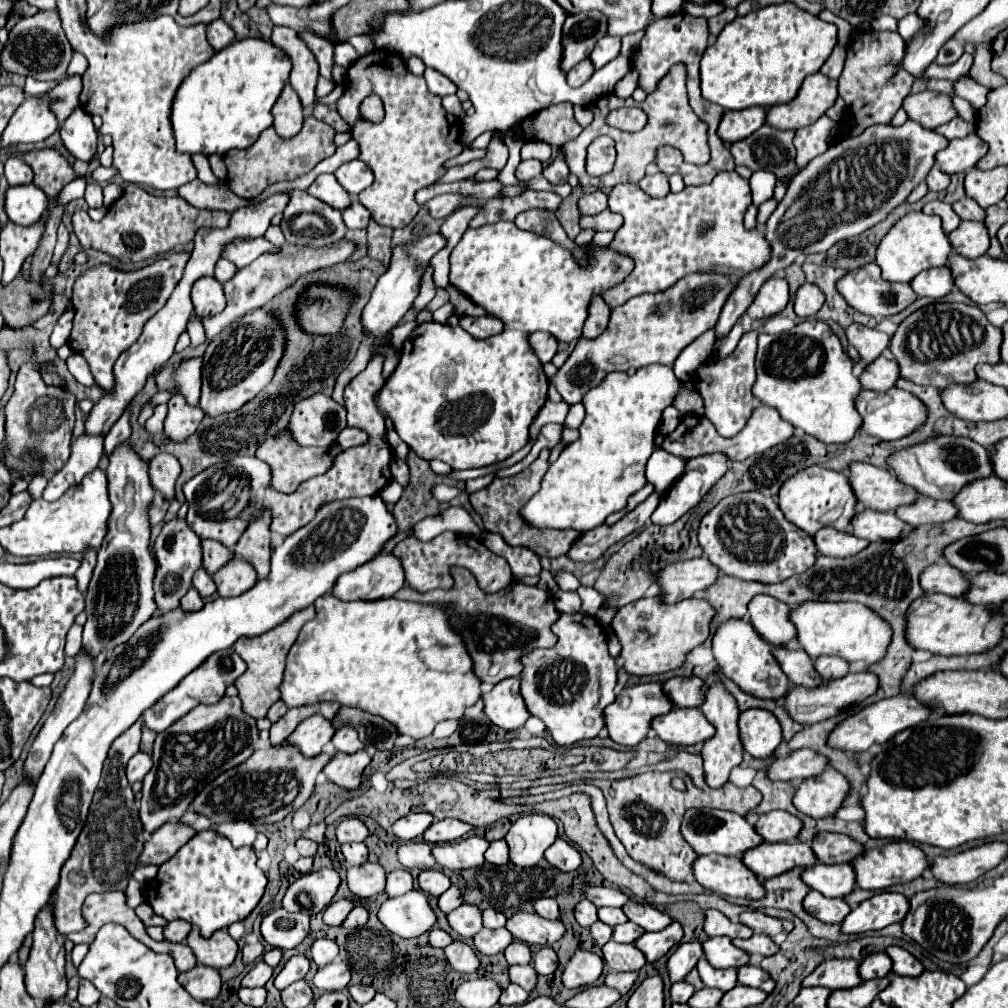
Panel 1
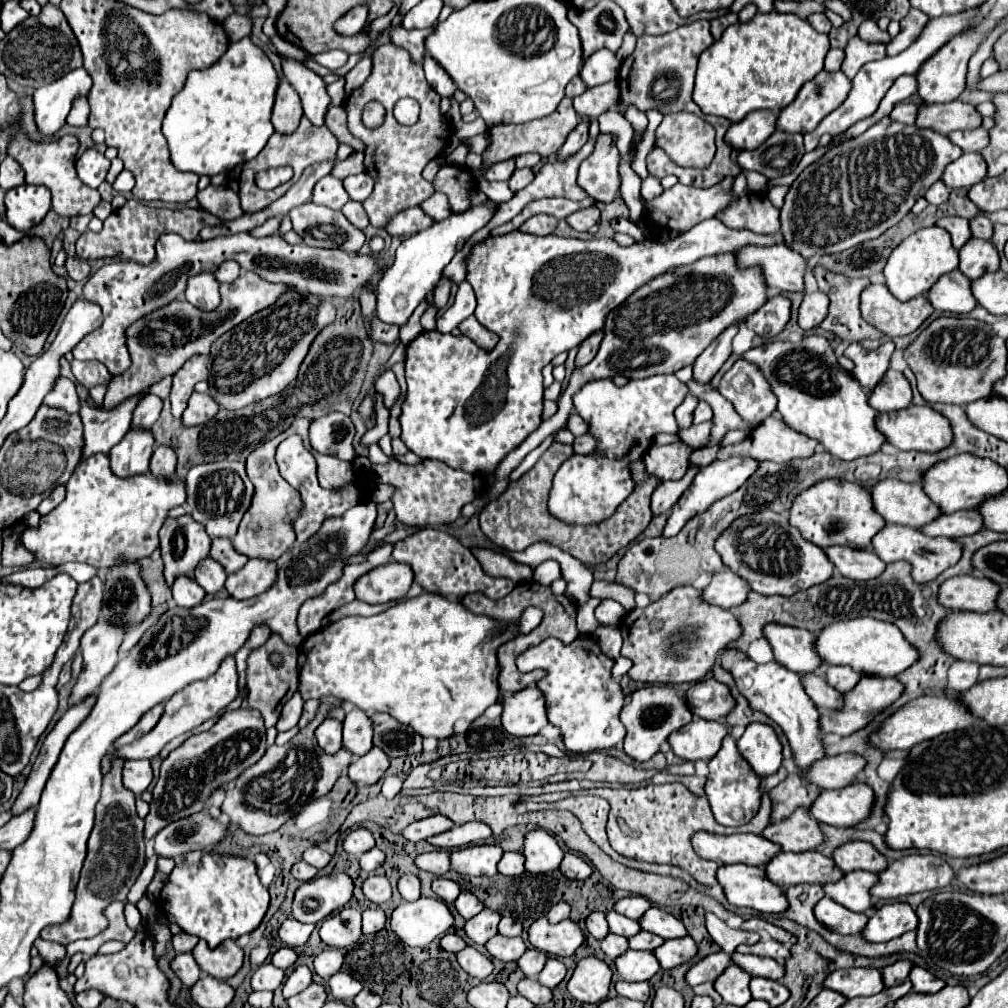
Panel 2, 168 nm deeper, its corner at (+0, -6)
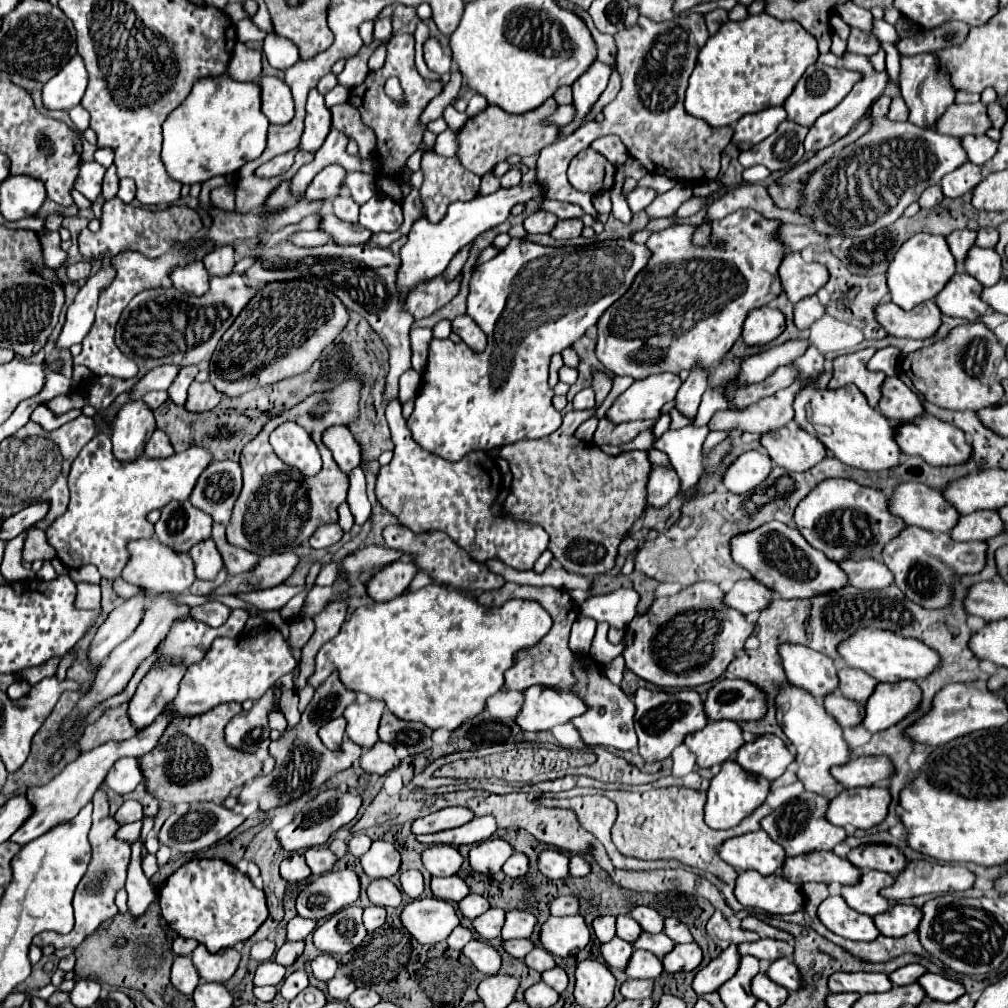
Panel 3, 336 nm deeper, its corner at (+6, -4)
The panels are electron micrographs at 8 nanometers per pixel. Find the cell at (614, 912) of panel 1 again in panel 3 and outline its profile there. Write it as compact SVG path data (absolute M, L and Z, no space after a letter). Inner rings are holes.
M617 916L617 936L627 940L627 942L635 942L641 934L641 926L631 918L631 916Z

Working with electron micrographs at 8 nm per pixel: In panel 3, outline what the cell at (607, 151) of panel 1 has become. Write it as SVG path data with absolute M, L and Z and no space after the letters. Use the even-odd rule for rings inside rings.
M699 12L677 14L673 20L655 22L647 16L631 28L615 34L617 64L623 78L623 88L617 98L603 108L603 122L583 124L573 136L557 140L541 150L537 160L537 178L547 184L547 198L579 204L585 214L597 218L599 212L591 204L591 196L577 192L567 180L567 166L575 154L589 148L593 140L615 134L627 146L629 154L651 174L663 174L673 180L705 180L711 182L721 170L721 152L731 142L733 128L709 128L703 120L689 116L683 110L683 94L687 80L695 68L697 54L707 42L709 32L705 18Z

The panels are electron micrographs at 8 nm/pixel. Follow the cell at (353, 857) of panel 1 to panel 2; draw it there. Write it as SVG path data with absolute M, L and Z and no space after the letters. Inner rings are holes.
M371 848L371 850L367 850L365 854L359 856L359 866L365 872L373 872L383 864L383 860L385 860L385 854L379 848Z

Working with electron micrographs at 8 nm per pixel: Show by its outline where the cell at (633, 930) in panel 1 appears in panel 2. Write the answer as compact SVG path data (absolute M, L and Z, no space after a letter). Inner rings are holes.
M639 932L635 934L633 938L629 938L629 948L631 950L655 950L657 946L663 944L663 938L659 938L657 934L651 934L651 932Z

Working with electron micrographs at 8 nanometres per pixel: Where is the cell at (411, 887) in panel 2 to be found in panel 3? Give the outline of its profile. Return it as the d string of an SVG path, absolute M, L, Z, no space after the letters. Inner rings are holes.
M419 870L401 872L401 886L409 898L419 898L423 894L423 874Z

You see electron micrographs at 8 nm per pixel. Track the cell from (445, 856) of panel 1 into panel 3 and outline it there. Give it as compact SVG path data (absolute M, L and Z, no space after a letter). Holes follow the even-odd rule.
M503 838L485 840L481 844L475 844L469 852L469 864L475 872L481 874L495 874L503 868L503 864L513 854L513 848Z

